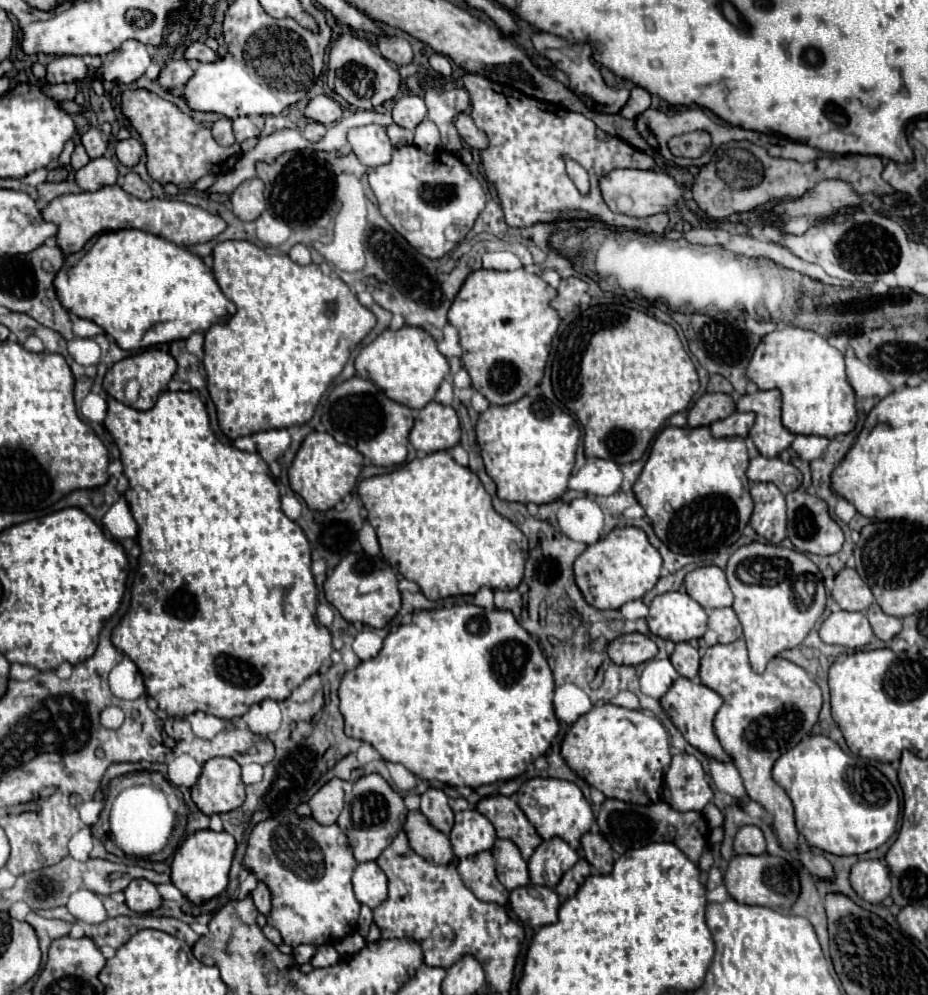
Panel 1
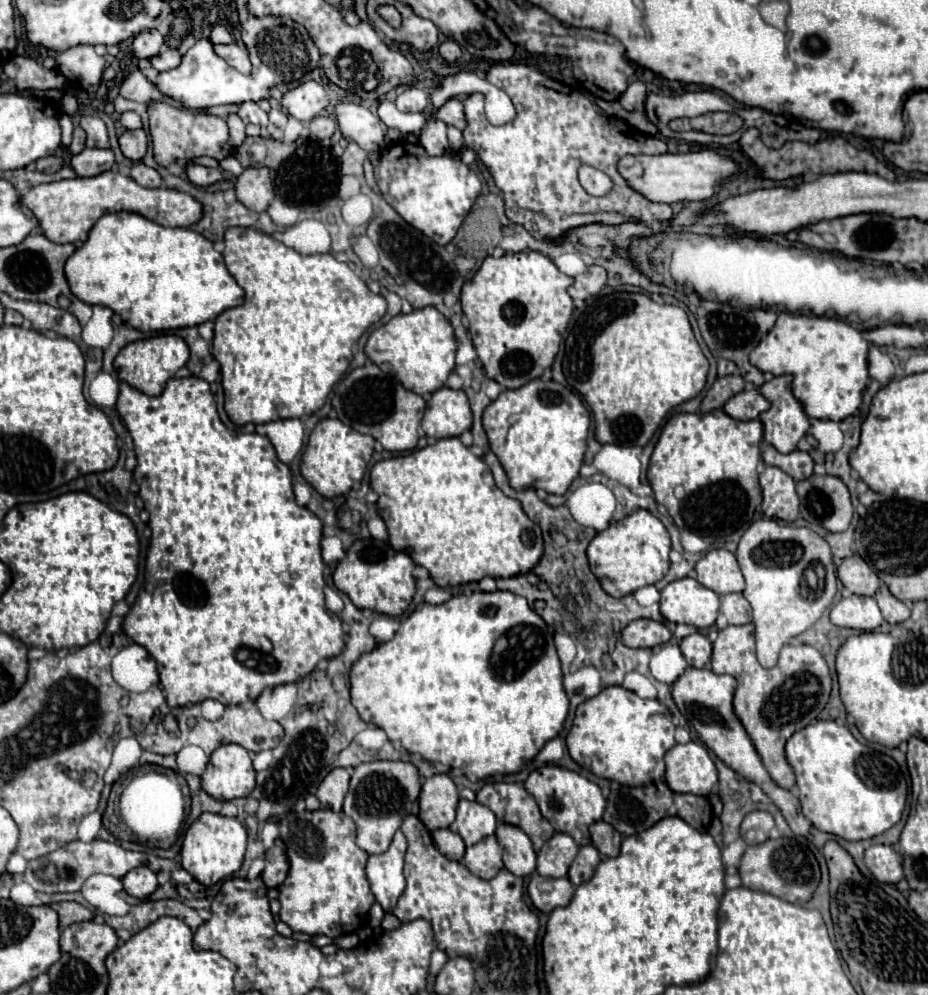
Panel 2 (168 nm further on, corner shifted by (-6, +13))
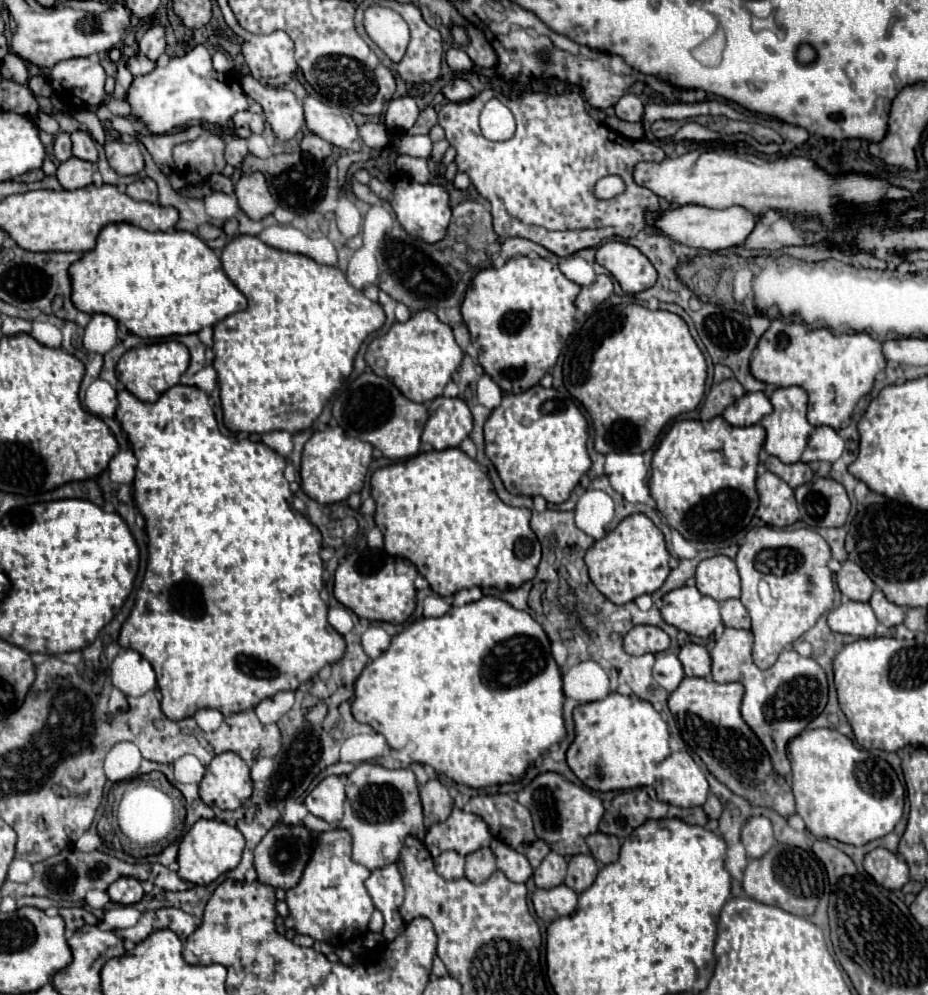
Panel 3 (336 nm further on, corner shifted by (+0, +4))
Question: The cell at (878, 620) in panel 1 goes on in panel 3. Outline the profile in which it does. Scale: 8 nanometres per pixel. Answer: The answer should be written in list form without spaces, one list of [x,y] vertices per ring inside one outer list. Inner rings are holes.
[[[880,589],[874,591],[874,595],[872,595],[872,599],[870,599],[870,607],[874,609],[876,619],[878,619],[882,625],[886,625],[886,627],[896,627],[896,625],[900,625],[900,623],[904,621],[904,617],[906,617],[906,611],[904,611],[902,607],[898,607],[898,605],[890,603]]]

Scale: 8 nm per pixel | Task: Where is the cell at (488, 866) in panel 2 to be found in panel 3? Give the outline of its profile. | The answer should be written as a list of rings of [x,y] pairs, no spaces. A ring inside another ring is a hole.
[[[478,849],[470,855],[466,855],[466,879],[472,883],[484,883],[492,873],[496,871],[494,853],[486,849]]]

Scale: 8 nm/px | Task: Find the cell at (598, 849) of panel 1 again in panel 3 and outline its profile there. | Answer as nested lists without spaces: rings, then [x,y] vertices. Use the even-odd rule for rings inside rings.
[[[592,833],[590,837],[586,837],[586,843],[588,843],[590,853],[596,861],[600,861],[604,865],[618,861],[620,843],[616,837],[610,837],[606,833]]]

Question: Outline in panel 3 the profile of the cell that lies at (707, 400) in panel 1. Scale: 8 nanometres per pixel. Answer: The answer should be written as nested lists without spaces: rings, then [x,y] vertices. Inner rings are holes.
[[[726,379],[722,383],[712,385],[712,389],[706,395],[706,401],[704,401],[702,409],[700,409],[700,419],[708,421],[708,419],[718,417],[726,409],[726,405],[732,405],[744,393],[746,393],[744,387],[736,379]]]

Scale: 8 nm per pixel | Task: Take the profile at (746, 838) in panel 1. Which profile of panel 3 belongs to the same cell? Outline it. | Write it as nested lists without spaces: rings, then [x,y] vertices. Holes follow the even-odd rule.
[[[750,817],[746,821],[746,825],[742,827],[742,843],[744,843],[746,855],[750,859],[762,857],[774,845],[770,819],[766,819],[766,817]]]

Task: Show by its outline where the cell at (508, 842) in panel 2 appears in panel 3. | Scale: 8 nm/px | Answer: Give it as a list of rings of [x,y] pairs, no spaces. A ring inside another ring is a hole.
[[[494,839],[490,849],[496,855],[496,863],[498,869],[514,883],[526,883],[532,877],[532,867],[528,863],[526,857],[522,857],[522,853],[518,853],[516,849],[510,849],[510,845],[506,845],[504,841]]]

